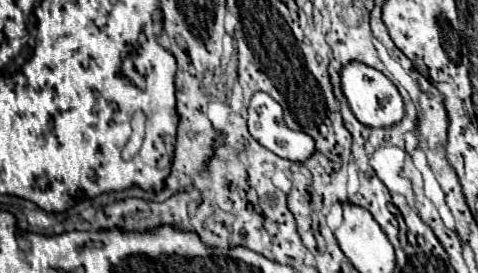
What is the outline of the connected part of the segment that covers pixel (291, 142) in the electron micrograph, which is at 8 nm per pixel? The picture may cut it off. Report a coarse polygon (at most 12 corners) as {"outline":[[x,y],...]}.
{"outline":[[267,93],[249,103],[249,133],[289,161],[305,161],[315,141],[281,121]]}

